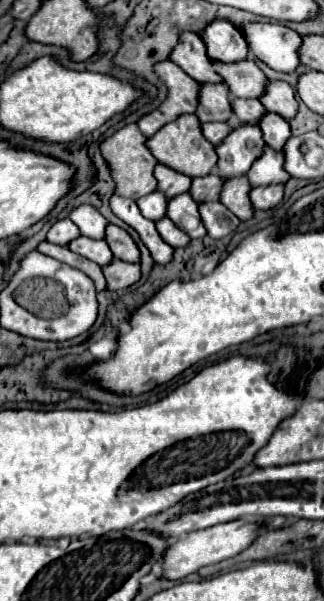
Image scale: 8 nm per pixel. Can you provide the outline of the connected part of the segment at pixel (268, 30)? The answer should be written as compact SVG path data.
M248 22L242 34L248 42L250 52L270 68L292 72L300 64L298 48L302 44L302 38L288 26L272 22Z

